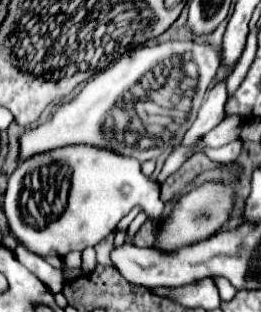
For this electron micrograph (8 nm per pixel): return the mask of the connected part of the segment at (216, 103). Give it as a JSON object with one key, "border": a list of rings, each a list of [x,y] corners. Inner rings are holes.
{"border":[[[218,81],[210,91],[206,101],[202,103],[198,117],[194,121],[194,125],[186,131],[184,139],[180,145],[194,145],[202,135],[206,135],[208,131],[212,131],[222,119],[224,119],[224,103],[226,103],[228,95],[226,95],[226,83]]]}

